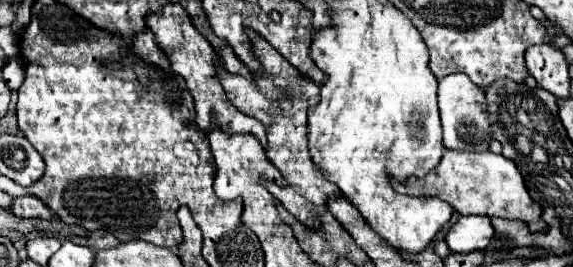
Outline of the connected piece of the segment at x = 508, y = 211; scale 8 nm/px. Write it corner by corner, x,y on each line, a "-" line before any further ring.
445,151
441,163
435,171
427,173
427,187
425,179
411,177
407,185
393,183
399,193
413,195
413,197
437,197
447,201
457,213
461,215
487,215
487,217
503,217
503,219
519,219
523,221
533,233
545,231
545,221
541,219
541,207
535,203
525,187
525,181
517,169
517,165
491,151
483,153
469,153
469,151

